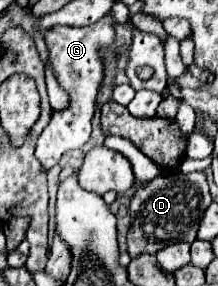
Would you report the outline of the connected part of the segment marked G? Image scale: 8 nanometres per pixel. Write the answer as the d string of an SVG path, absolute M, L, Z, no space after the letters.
M103 16L95 26L85 28L71 28L71 26L55 26L47 36L47 48L51 56L51 68L57 74L57 80L63 90L71 96L71 106L63 112L55 112L49 126L43 130L37 142L35 156L41 162L43 170L49 172L61 156L71 148L81 148L91 136L91 118L95 112L95 96L99 90L99 82L103 78L103 62L99 58L101 46L111 46L115 38L111 16Z

